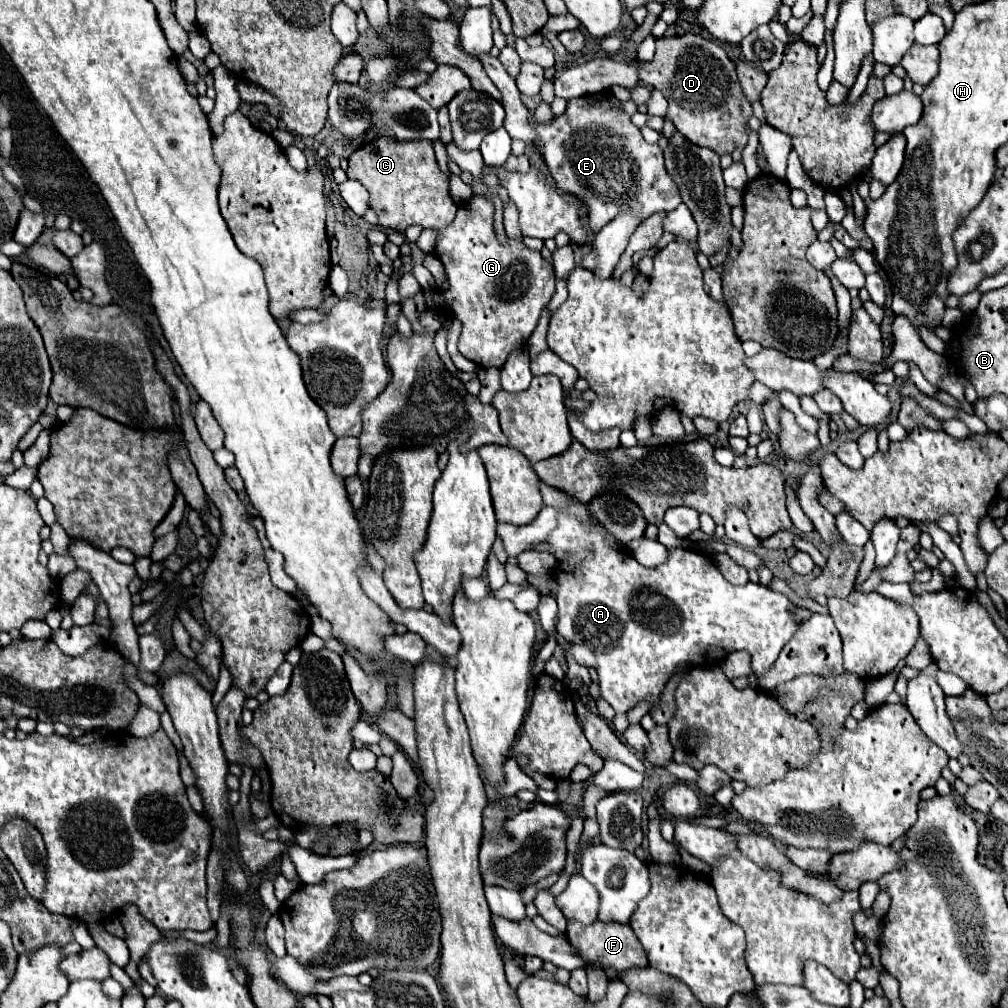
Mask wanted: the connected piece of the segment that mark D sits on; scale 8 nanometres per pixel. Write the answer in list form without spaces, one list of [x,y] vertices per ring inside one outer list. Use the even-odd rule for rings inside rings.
[[[696,34],[664,36],[656,40],[656,54],[650,62],[638,58],[632,62],[638,64],[640,82],[660,90],[668,100],[666,116],[690,144],[710,148],[718,156],[748,144],[746,122],[752,116],[752,106],[742,94],[736,64],[726,56],[718,42]]]

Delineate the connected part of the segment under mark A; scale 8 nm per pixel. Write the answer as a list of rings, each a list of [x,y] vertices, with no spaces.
[[[570,496],[566,508],[556,510],[558,524],[548,534],[546,544],[552,546],[556,558],[554,580],[558,582],[558,622],[556,630],[570,644],[570,652],[580,666],[594,668],[600,678],[602,698],[618,712],[626,714],[638,702],[658,706],[664,684],[678,666],[712,668],[736,650],[746,650],[752,656],[752,672],[760,678],[772,668],[784,644],[800,628],[802,620],[796,618],[798,606],[786,594],[774,592],[762,584],[748,582],[744,586],[730,584],[718,570],[716,562],[702,552],[688,548],[672,548],[664,564],[646,568],[624,550],[614,550],[604,538],[604,528],[598,524],[586,504]]]

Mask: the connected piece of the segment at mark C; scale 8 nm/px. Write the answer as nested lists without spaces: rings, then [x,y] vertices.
[[[376,138],[374,142],[358,148],[350,156],[350,166],[346,170],[350,180],[358,180],[368,192],[370,192],[370,208],[376,210],[380,226],[392,228],[396,232],[404,232],[412,224],[420,224],[422,228],[446,228],[452,224],[458,206],[452,202],[450,192],[448,192],[448,178],[446,174],[440,172],[436,158],[434,158],[434,148],[430,140],[420,140],[420,142],[398,142],[392,138]]]

